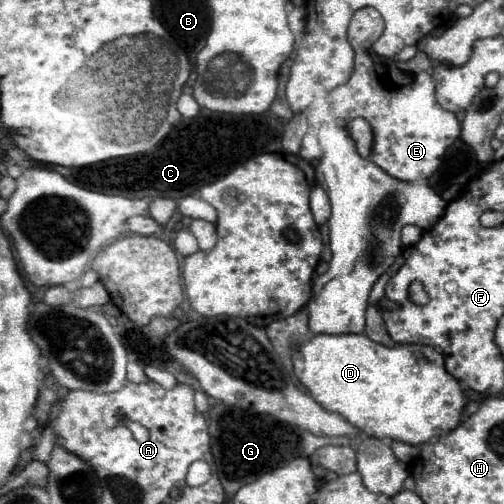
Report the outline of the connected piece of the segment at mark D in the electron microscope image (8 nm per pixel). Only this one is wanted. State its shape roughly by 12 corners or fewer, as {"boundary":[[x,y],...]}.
{"boundary":[[317,334],[295,376],[325,410],[411,446],[465,392],[425,344]]}

